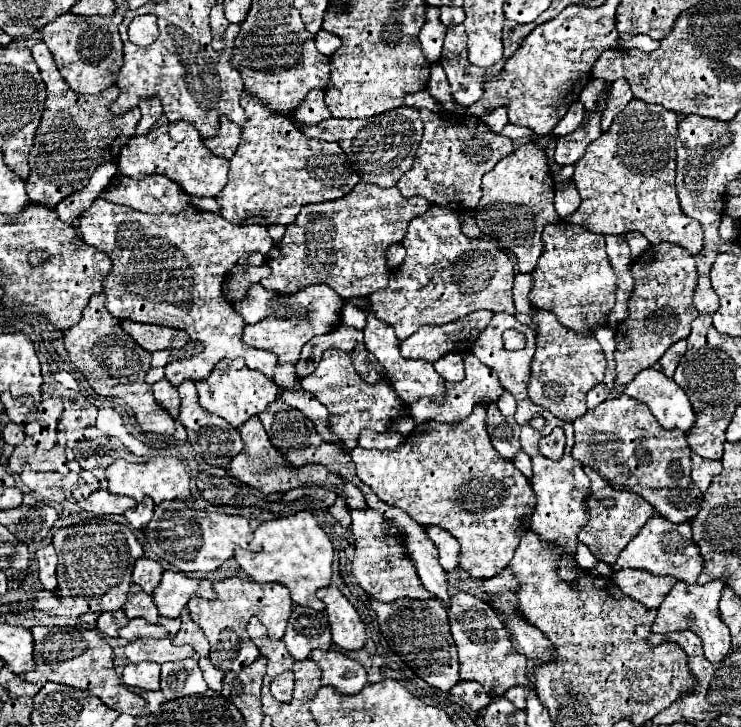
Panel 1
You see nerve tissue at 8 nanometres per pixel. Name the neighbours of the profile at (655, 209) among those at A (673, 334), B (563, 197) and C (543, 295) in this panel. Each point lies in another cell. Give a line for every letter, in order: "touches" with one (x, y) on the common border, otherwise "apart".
A: touches (674, 243)
B: touches (579, 195)
C: touches (584, 227)

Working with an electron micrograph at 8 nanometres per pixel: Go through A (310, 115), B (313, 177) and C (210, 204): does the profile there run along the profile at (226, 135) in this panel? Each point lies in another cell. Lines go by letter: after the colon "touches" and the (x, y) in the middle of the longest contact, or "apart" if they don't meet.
A: apart
B: touches (239, 143)
C: apart

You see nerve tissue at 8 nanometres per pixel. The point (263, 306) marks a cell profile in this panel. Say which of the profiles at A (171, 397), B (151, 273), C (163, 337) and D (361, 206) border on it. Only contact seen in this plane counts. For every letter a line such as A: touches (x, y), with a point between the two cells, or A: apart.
A: apart
B: touches (239, 314)
C: apart
D: touches (271, 289)

